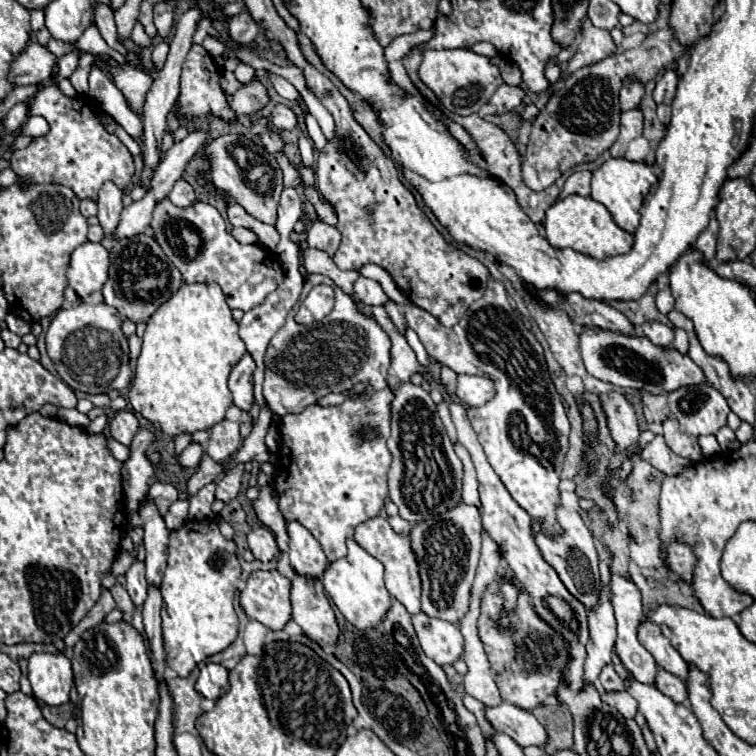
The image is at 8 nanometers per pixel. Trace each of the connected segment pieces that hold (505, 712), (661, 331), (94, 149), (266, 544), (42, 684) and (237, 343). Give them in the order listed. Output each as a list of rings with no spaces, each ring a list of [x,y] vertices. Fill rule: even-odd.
[[[499,704],[495,708],[485,710],[489,722],[497,732],[511,736],[519,746],[539,746],[543,748],[549,740],[545,728],[539,720],[529,712],[515,704]]]
[[[645,322],[643,326],[643,334],[655,344],[655,346],[661,346],[661,348],[669,348],[671,342],[673,342],[673,328],[661,324],[661,322]]]
[[[45,84],[35,94],[33,104],[29,102],[29,116],[35,116],[35,114],[43,116],[49,122],[51,130],[41,138],[33,138],[33,142],[25,150],[15,150],[13,152],[11,168],[17,176],[25,178],[29,184],[47,184],[49,182],[49,184],[69,186],[77,194],[77,198],[81,198],[81,200],[87,200],[87,198],[97,200],[97,188],[101,188],[101,184],[105,180],[113,180],[119,188],[125,188],[131,182],[131,178],[135,174],[131,152],[125,148],[125,144],[117,136],[109,134],[103,128],[103,124],[97,118],[95,106],[83,94],[75,96],[75,98],[67,98],[57,86]]]
[[[261,526],[261,528],[253,528],[249,534],[247,534],[247,542],[249,542],[249,548],[253,552],[253,556],[265,564],[269,564],[279,548],[277,548],[277,542],[275,542],[275,536],[273,532],[267,528],[267,526]]]
[[[35,652],[29,658],[29,682],[33,694],[51,706],[69,702],[69,692],[73,688],[71,660],[63,654]]]
[[[215,282],[181,284],[147,322],[135,378],[129,388],[133,410],[173,438],[183,432],[209,430],[221,422],[225,410],[233,404],[227,388],[229,372],[247,352],[237,328],[225,294]]]

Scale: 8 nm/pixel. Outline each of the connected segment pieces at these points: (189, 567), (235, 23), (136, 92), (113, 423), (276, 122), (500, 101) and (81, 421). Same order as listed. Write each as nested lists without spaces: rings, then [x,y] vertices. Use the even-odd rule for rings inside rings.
[[[187,520],[179,530],[171,530],[169,532],[169,550],[167,550],[167,568],[165,568],[165,574],[163,574],[163,582],[161,582],[161,596],[163,596],[163,608],[161,608],[161,618],[163,618],[163,642],[165,642],[165,652],[167,652],[167,666],[173,668],[181,678],[189,676],[189,672],[199,664],[203,662],[205,658],[225,650],[235,638],[237,638],[237,616],[235,616],[235,610],[233,610],[233,598],[235,598],[235,590],[237,590],[237,580],[241,576],[241,566],[239,566],[239,560],[237,560],[237,554],[235,554],[235,542],[233,540],[227,540],[221,532],[219,532],[219,526],[217,522],[197,522],[197,520]]]
[[[247,10],[229,20],[229,36],[239,46],[251,44],[257,34],[259,34],[259,26],[257,26],[257,22],[251,18],[251,14]]]
[[[115,66],[111,68],[111,74],[113,74],[115,86],[121,90],[131,110],[141,112],[145,102],[145,92],[151,88],[151,82],[153,82],[151,76],[135,66]]]
[[[119,410],[109,420],[109,432],[117,442],[129,446],[133,436],[139,432],[139,422],[131,410]]]
[[[277,104],[273,108],[273,118],[271,118],[271,126],[277,130],[293,130],[297,126],[297,114],[283,104],[283,118],[281,118],[281,106]],[[279,116],[279,118],[277,118]]]
[[[501,84],[491,98],[491,104],[497,106],[497,114],[505,114],[509,110],[519,108],[523,104],[523,98],[525,98],[525,90],[521,86]]]
[[[59,408],[57,418],[63,420],[63,422],[67,422],[69,426],[81,426],[81,428],[89,426],[89,422],[91,422],[89,416],[81,414],[77,408]]]

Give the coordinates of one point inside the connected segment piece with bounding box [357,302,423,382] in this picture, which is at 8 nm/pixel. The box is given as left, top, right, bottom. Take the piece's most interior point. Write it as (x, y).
(404, 364)

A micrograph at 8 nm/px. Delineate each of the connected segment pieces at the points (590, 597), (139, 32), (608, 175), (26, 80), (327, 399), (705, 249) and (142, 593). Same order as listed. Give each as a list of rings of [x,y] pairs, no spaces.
[[[563,506],[557,508],[557,522],[563,528],[563,534],[557,536],[557,540],[549,540],[549,536],[545,536],[541,532],[541,524],[533,522],[533,536],[535,542],[543,554],[543,558],[555,568],[555,572],[559,574],[561,582],[565,584],[565,588],[587,608],[593,610],[597,606],[599,600],[599,592],[603,588],[601,576],[599,576],[599,556],[595,550],[595,538],[591,534],[591,530],[585,526],[585,522],[581,520],[581,516],[577,512],[569,512]]]
[[[137,22],[135,28],[133,28],[133,34],[131,34],[131,40],[139,46],[139,48],[149,48],[151,46],[151,38],[143,32],[143,26]]]
[[[609,158],[603,166],[599,166],[593,172],[591,182],[591,198],[605,204],[605,208],[611,212],[615,224],[627,232],[635,232],[639,224],[639,208],[649,194],[649,188],[657,182],[657,176],[653,170],[643,162],[631,162],[625,158]]]
[[[29,42],[25,52],[13,62],[9,80],[15,86],[47,82],[51,80],[51,70],[55,64],[57,64],[55,54],[51,54],[47,48],[39,46],[37,42]]]
[[[343,392],[343,394],[327,394],[327,396],[319,398],[315,404],[319,404],[319,406],[337,406],[337,404],[343,404],[347,396],[349,396],[349,392]]]
[[[713,218],[709,226],[701,232],[701,236],[695,242],[695,250],[703,254],[703,262],[711,262],[715,258],[715,244],[717,244],[717,234],[719,234],[719,222]]]
[[[135,560],[133,566],[127,570],[127,592],[135,604],[143,604],[147,596],[147,580],[145,580],[145,564],[141,560]]]

